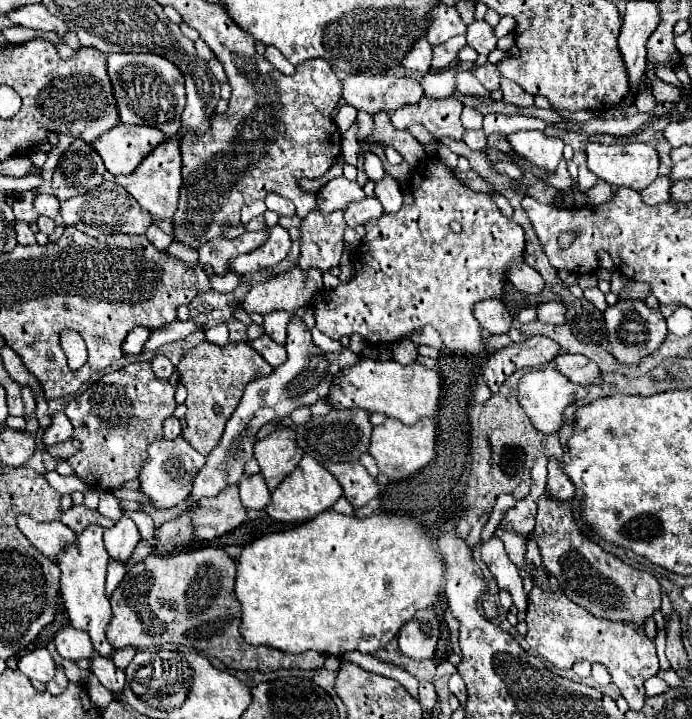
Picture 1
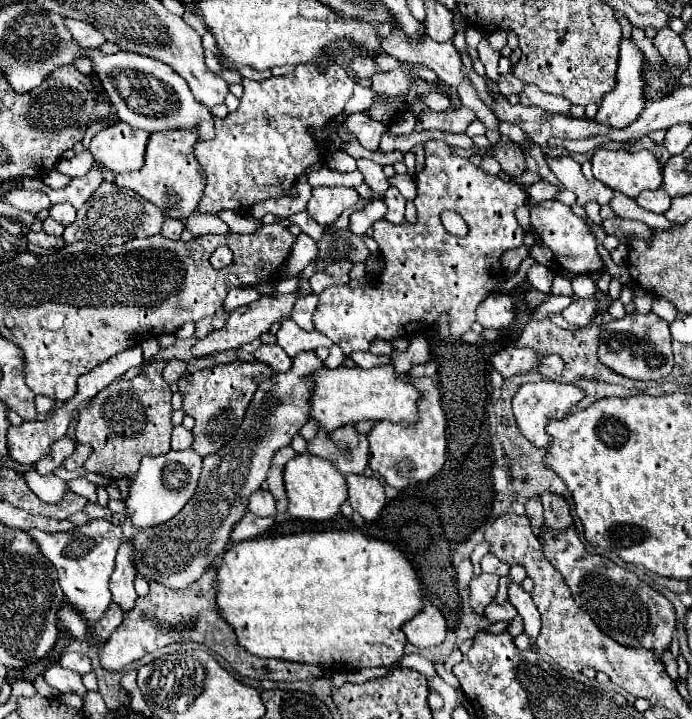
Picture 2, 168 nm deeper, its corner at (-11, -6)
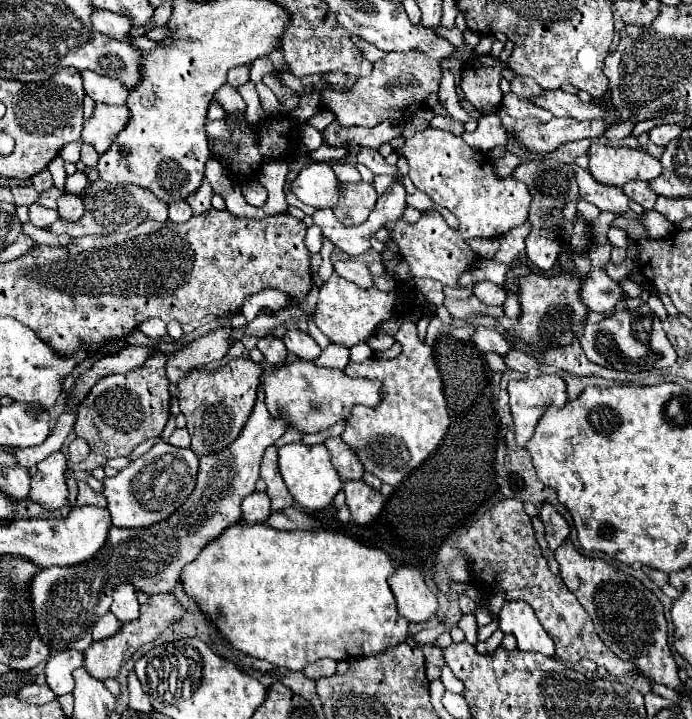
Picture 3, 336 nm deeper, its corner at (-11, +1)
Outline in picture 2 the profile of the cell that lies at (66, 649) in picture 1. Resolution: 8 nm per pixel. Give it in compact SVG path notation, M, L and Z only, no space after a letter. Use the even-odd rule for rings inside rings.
M67 652L61 656L61 666L63 668L69 668L73 672L79 672L79 674L87 674L91 672L91 660L85 656L85 654L77 654L77 652Z

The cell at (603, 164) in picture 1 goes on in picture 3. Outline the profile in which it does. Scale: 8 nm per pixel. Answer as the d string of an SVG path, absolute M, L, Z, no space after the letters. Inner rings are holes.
M593 143L589 147L589 171L599 183L621 187L633 179L651 181L659 177L661 163L643 149Z

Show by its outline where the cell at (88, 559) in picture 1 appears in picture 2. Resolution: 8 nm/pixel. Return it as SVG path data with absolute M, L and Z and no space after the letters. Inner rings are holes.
M95 518L69 532L49 534L33 528L27 530L27 536L31 536L31 540L41 550L41 554L57 568L59 584L65 592L65 598L75 608L79 608L87 624L93 626L103 616L103 610L107 610L107 606L111 604L109 578L115 570L115 554L123 542L121 526L115 526L103 518Z

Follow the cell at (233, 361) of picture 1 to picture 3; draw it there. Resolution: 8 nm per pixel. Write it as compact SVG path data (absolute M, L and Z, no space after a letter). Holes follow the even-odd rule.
M233 359L215 371L195 369L185 375L179 387L179 407L187 419L187 431L191 435L191 449L197 457L217 453L225 449L241 433L257 397L257 385L265 367L249 359Z

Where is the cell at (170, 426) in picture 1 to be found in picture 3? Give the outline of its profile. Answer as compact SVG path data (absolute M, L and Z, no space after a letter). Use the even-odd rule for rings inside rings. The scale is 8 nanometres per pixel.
M185 427L183 429L175 429L173 435L169 437L169 443L175 445L175 447L189 447L189 433L187 433L187 429Z

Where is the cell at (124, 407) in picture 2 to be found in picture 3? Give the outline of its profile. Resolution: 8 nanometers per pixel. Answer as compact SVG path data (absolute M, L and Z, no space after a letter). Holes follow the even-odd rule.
M151 355L151 359L147 359L147 363L139 367L139 371L129 371L127 375L115 373L99 379L99 383L91 387L89 395L79 407L73 431L77 433L77 437L83 437L89 443L93 453L99 453L103 457L127 457L139 443L151 437L161 437L165 423L169 419L169 399L171 399L169 381L165 377L165 359L167 355Z

